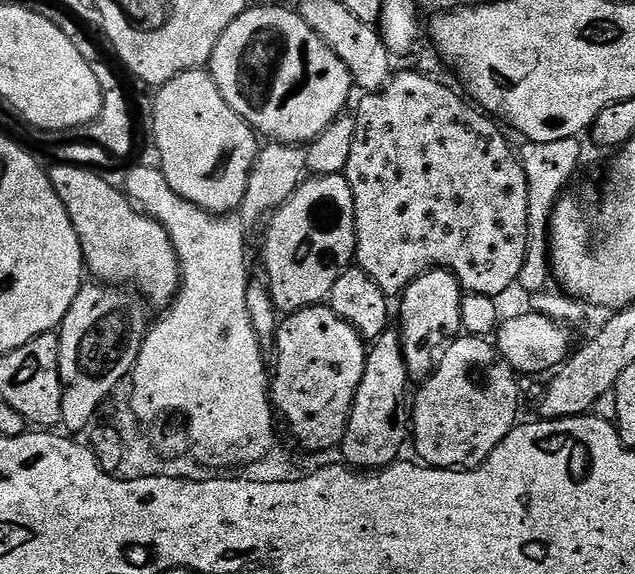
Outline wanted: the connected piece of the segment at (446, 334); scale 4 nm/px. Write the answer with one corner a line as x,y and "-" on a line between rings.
441,268
430,270
426,274
421,274
418,279
402,291
400,301
402,301
402,347
404,348
404,360
410,373
411,379
425,380
433,374
438,366
438,361
444,356
447,346
463,333
462,329
462,300
464,291
462,285
456,280
456,276
448,270

